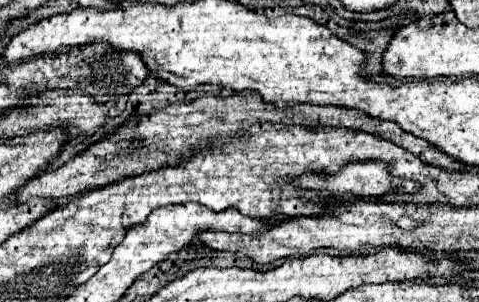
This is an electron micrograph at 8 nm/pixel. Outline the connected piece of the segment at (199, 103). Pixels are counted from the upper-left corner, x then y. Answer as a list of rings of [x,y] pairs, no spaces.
[[[203,95],[195,99],[189,105],[169,105],[161,111],[153,111],[151,115],[143,115],[137,121],[129,121],[127,125],[119,127],[117,131],[109,133],[103,141],[97,145],[91,145],[83,155],[73,157],[65,165],[61,165],[55,171],[45,171],[33,181],[29,181],[25,187],[19,189],[19,201],[27,201],[35,195],[39,197],[73,197],[81,193],[83,189],[89,187],[103,187],[111,181],[119,181],[123,177],[133,177],[141,175],[151,169],[167,167],[167,165],[179,165],[187,163],[193,155],[195,149],[205,147],[213,135],[221,137],[235,137],[235,135],[247,135],[251,125],[259,125],[263,121],[269,123],[279,123],[285,127],[291,125],[301,125],[307,129],[333,129],[333,127],[347,127],[355,131],[367,131],[377,137],[383,137],[387,141],[393,141],[395,145],[415,153],[421,161],[435,165],[435,167],[445,167],[449,171],[459,171],[463,165],[459,165],[455,159],[445,155],[443,151],[435,149],[431,143],[403,131],[397,123],[383,121],[369,117],[367,113],[359,109],[347,109],[347,107],[321,107],[321,105],[291,105],[291,107],[277,107],[273,103],[265,103],[259,97],[253,95],[231,95],[231,97],[213,97],[213,95]]]

